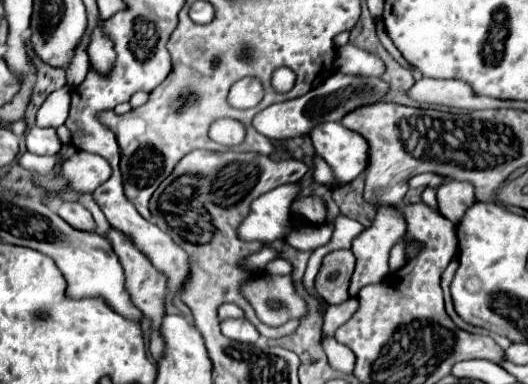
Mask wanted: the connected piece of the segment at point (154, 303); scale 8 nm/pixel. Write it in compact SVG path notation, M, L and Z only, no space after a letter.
M110 230L108 238L110 238L110 242L112 242L112 248L114 248L116 256L120 258L122 268L124 268L124 274L126 274L126 288L128 288L128 294L130 294L130 298L132 298L132 304L136 304L136 308L140 308L142 314L146 314L148 318L152 318L152 328L154 328L154 332L152 332L150 352L152 352L152 358L156 360L156 358L162 354L162 348L164 348L164 342L162 342L158 330L160 330L162 318L164 318L164 314L166 314L166 312L164 312L164 298L166 298L166 292L168 292L168 290L166 290L166 278L150 264L150 260L146 260L146 256L142 256L142 252L138 252L138 250L134 248L134 244L132 244L126 236L122 236L120 232Z

